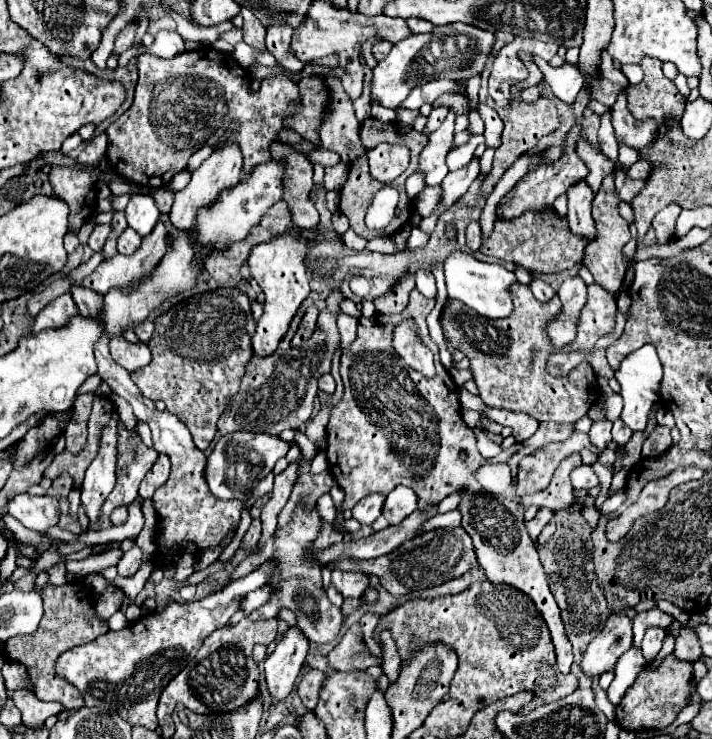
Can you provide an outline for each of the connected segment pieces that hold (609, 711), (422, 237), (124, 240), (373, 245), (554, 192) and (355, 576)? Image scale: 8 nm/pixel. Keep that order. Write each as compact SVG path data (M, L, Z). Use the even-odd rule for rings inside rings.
M599 676L592 678L592 690L595 694L595 703L609 720L615 720L615 705L609 703L606 692L599 686Z
M415 227L415 229L411 231L411 237L409 237L409 247L411 247L411 249L421 249L421 247L427 245L427 241L429 241L429 233L425 233L425 231L421 231L419 227Z
M125 229L117 241L117 251L121 255L131 255L139 249L139 245L141 245L141 235L133 229Z
M377 237L368 242L365 250L374 251L384 254L396 253L395 243L392 238L389 237Z
M581 91L581 93L577 95L575 105L573 105L575 115L577 115L577 123L573 127L573 131L567 135L567 141L565 141L565 155L563 155L557 163L553 163L553 165L543 165L543 167L539 167L539 169L529 171L527 175L523 175L521 181L517 181L517 185L503 197L503 201L497 203L497 211L495 211L495 213L497 213L497 219L507 221L507 219L517 219L517 217L521 217L525 211L545 211L545 209L553 209L555 199L557 199L559 195L565 195L567 189L569 189L569 185L575 185L577 181L583 181L583 179L587 177L589 171L585 169L585 163L581 161L581 157L577 157L577 153L575 153L575 149L573 149L573 141L575 141L575 137L577 137L579 131L581 131L580 119L583 117L585 103L589 101L587 97L589 97L589 95Z
M335 569L331 575L333 585L337 587L337 591L349 599L349 597L361 597L363 591L369 587L369 573L363 571L341 571Z

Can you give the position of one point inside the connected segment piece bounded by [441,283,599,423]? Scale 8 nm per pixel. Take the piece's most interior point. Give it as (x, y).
(508, 356)

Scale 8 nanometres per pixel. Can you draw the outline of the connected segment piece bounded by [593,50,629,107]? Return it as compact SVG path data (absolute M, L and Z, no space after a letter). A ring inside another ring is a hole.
M607 50L603 51L603 57L601 57L601 75L599 75L599 81L601 81L601 87L595 87L595 93L593 97L597 101L601 101L603 105L607 107L613 107L613 103L617 101L617 97L623 93L625 87L629 87L629 81L627 77L613 67L613 61Z

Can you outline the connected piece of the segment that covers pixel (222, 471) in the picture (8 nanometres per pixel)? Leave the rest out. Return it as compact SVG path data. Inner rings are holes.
M237 431L237 433L231 433L231 435L225 435L217 441L213 453L209 455L207 459L207 469L205 469L205 479L209 483L209 489L215 497L221 497L221 499L245 499L249 497L249 491L265 477L273 471L275 463L287 455L289 451L289 441L283 441L281 437L275 437L275 435L269 435L269 433L243 433L243 431ZM249 451L255 451L259 455L263 455L263 467L261 465L253 465L249 461Z

